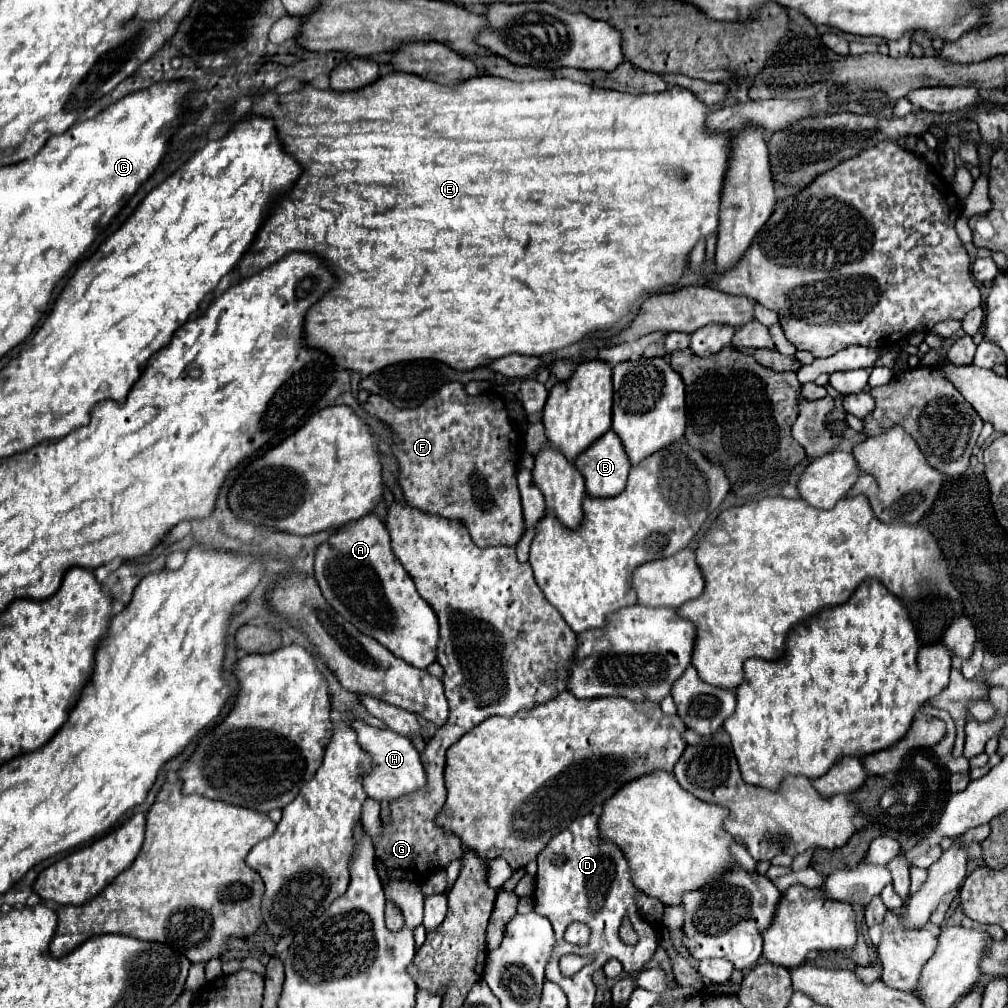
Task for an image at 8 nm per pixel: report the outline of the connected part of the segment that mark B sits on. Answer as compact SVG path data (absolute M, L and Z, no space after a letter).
M609 431L609 435L603 435L603 439L597 439L597 443L579 455L575 467L585 479L587 495L605 499L625 491L631 463L619 437Z

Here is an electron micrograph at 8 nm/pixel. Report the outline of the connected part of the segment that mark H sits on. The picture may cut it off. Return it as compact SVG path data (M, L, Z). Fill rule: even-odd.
M353 721L353 727L357 731L359 745L373 757L373 769L363 779L365 793L371 799L375 799L377 803L395 803L395 799L401 799L403 795L411 795L419 789L427 789L427 775L423 771L419 751L413 747L413 743L407 737L393 733L391 729L377 729L365 725L361 721Z

